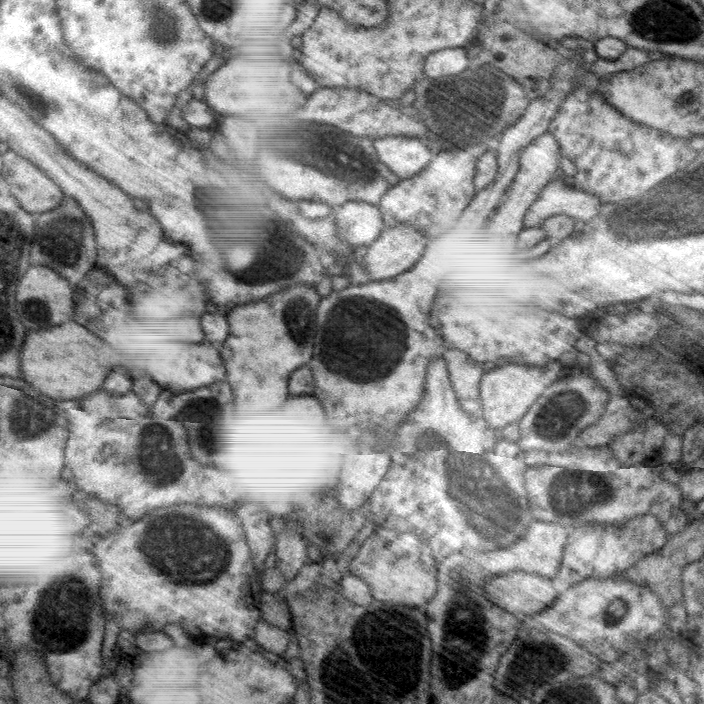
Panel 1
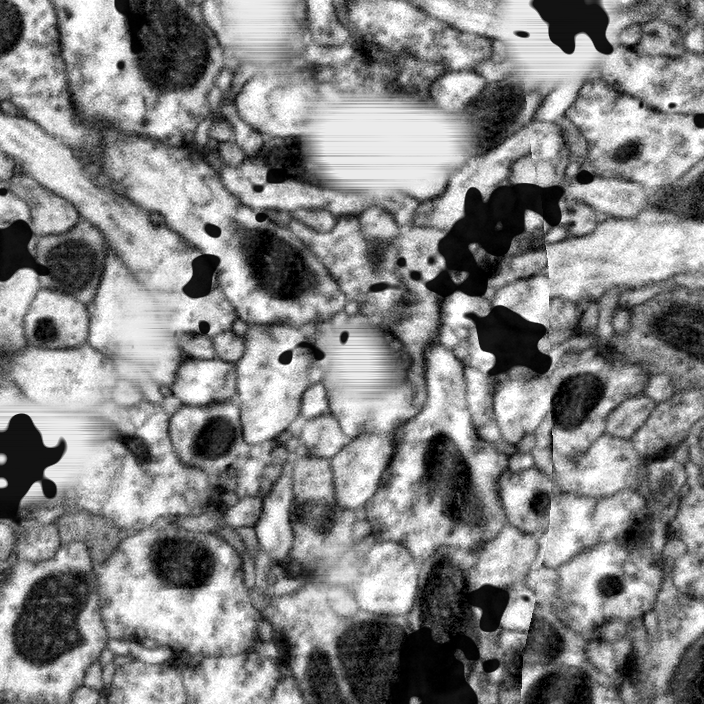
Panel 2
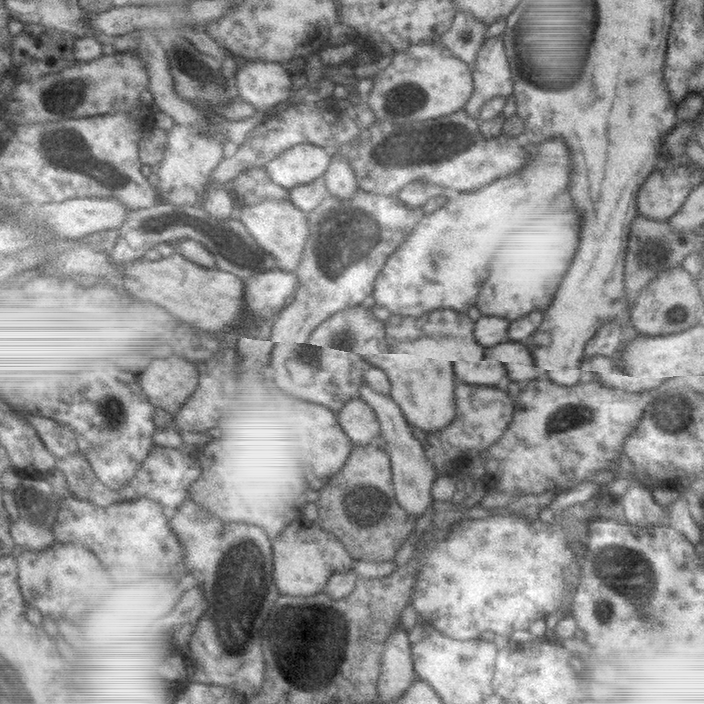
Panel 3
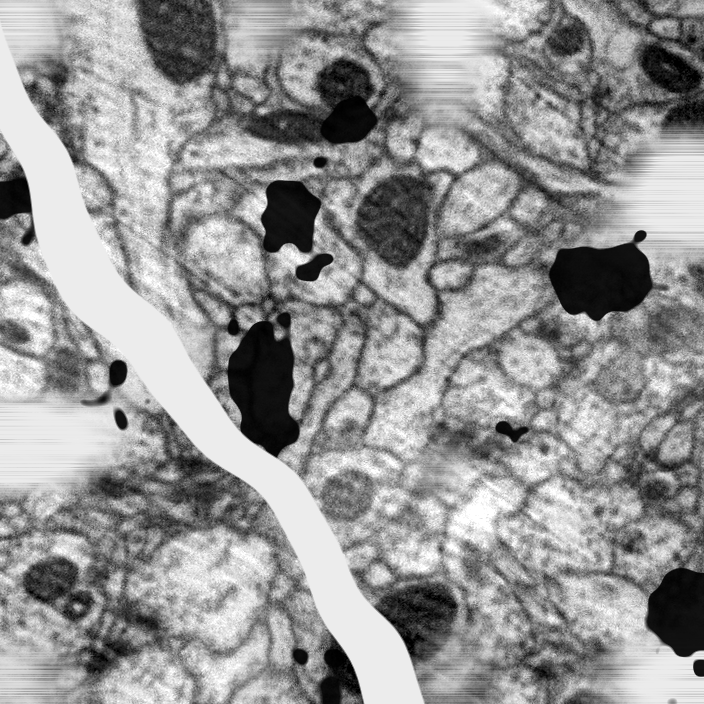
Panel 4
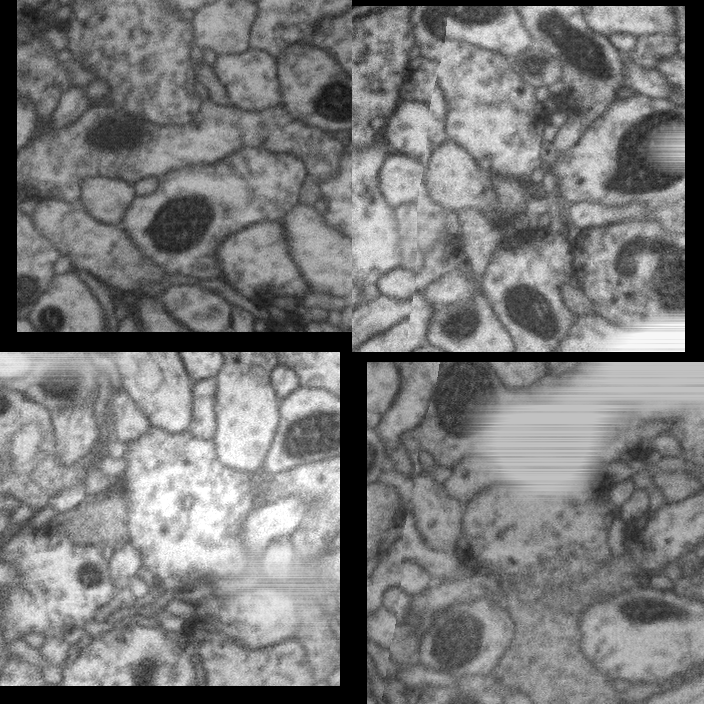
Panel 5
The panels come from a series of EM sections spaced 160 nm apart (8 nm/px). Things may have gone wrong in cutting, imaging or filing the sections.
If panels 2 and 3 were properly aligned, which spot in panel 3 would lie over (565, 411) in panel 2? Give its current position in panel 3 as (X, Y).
(123, 427)

